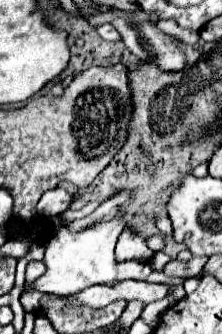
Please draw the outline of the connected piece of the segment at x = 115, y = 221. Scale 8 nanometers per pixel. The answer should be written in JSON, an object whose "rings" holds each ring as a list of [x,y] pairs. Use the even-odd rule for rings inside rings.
{"rings":[[[114,214],[112,218],[104,218],[100,220],[98,224],[86,228],[86,230],[80,230],[80,232],[68,232],[66,228],[60,228],[64,230],[64,252],[46,252],[44,256],[44,264],[46,264],[46,272],[36,280],[34,288],[44,294],[58,294],[62,297],[64,294],[74,294],[78,290],[84,290],[88,286],[94,286],[94,284],[106,284],[106,282],[114,282],[114,280],[146,280],[146,276],[152,272],[150,266],[130,266],[130,264],[118,264],[116,258],[114,258],[114,246],[116,246],[116,240],[118,236],[122,234],[124,230],[124,222],[118,214]]]}

